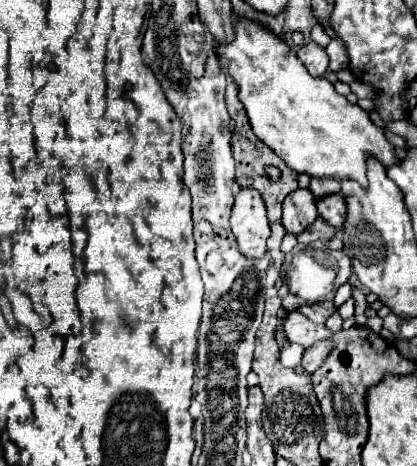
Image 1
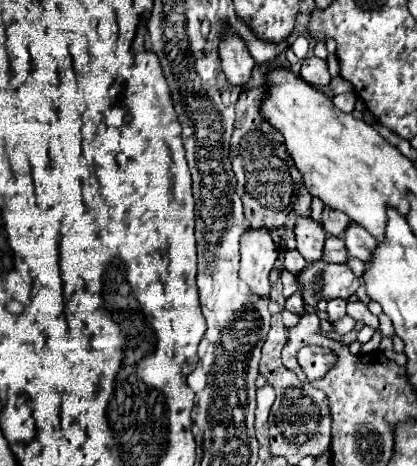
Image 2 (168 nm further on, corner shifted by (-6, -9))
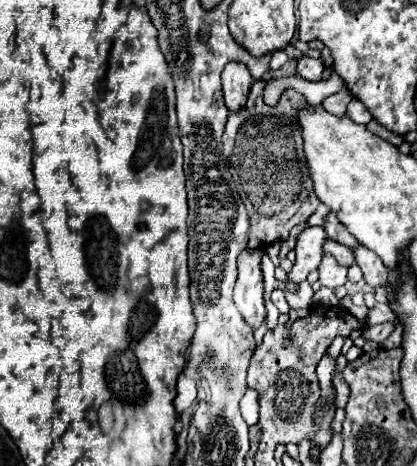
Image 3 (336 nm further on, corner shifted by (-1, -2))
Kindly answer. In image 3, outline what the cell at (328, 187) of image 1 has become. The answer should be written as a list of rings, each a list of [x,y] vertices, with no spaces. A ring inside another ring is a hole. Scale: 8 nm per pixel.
[[[330,213],[330,215],[326,217],[324,231],[326,231],[328,239],[332,239],[332,241],[336,241],[336,243],[340,243],[340,245],[346,245],[346,247],[352,249],[352,251],[354,251],[356,245],[358,245],[358,241],[348,233],[348,229],[344,229],[344,225],[340,225],[340,221],[338,221],[338,217],[336,217],[334,213]]]

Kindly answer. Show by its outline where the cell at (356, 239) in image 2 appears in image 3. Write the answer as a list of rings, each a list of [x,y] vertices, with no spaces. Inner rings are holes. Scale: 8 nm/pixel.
[[[358,245],[358,249],[354,249],[356,255],[356,263],[364,273],[364,281],[370,287],[384,287],[390,279],[390,271],[384,267],[384,263],[380,261],[380,257],[376,257],[376,253],[370,253],[370,249],[364,249],[362,245]]]

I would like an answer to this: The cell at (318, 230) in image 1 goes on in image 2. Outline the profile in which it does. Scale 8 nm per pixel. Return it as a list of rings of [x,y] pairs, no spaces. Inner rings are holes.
[[[327,234],[325,246],[323,246],[323,260],[325,262],[335,262],[335,264],[347,262],[347,248],[345,248],[341,238]]]

